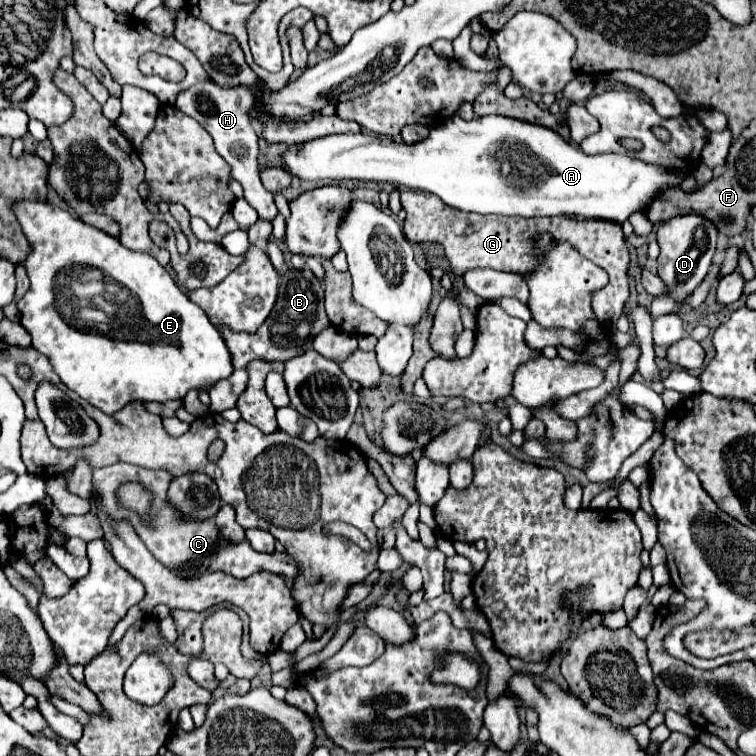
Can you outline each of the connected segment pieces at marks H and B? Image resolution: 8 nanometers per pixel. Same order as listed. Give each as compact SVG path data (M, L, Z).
M205 80L187 90L181 90L177 94L175 106L197 120L211 134L215 150L231 166L231 176L243 186L245 200L259 212L261 218L273 220L277 216L273 194L259 180L259 136L253 128L253 118L249 116L249 112L253 110L253 94L249 92L249 88L221 88L215 82Z
M289 268L279 282L279 296L277 302L269 314L269 318L263 322L263 326L255 334L247 332L235 332L227 328L225 324L219 326L219 332L227 344L227 350L233 360L233 368L243 368L249 360L261 358L261 360L281 360L287 362L295 356L301 356L305 350L313 346L313 338L329 328L331 322L323 308L323 284L315 278L315 274L309 268Z

